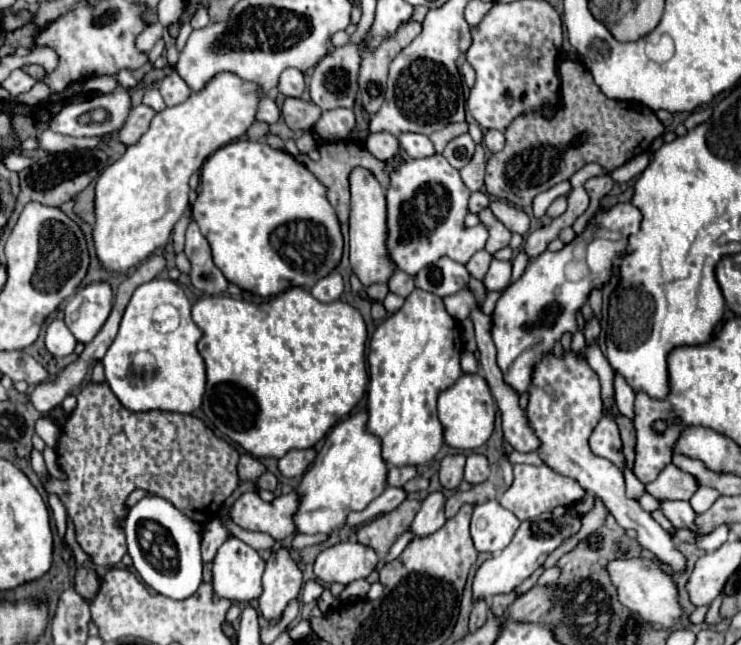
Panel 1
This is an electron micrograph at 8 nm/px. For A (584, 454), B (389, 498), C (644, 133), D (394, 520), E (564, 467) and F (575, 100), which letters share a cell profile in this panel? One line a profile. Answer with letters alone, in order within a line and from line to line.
A E
B
C F
D

